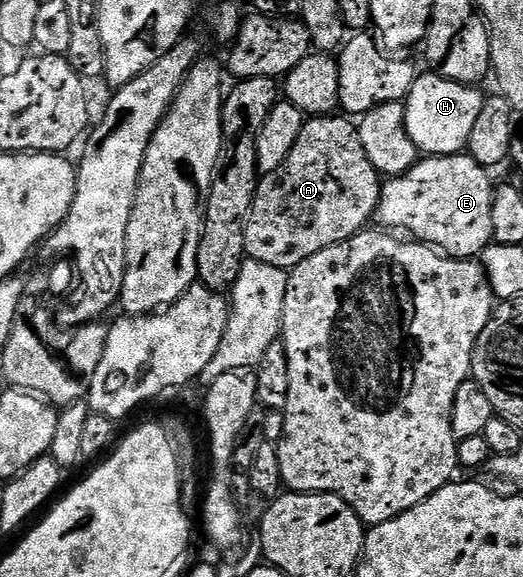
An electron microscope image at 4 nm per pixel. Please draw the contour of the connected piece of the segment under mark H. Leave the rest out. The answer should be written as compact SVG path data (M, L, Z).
M432 72L418 73L403 103L407 136L414 142L417 151L434 158L462 153L471 140L479 112L483 112L486 95L479 91Z

